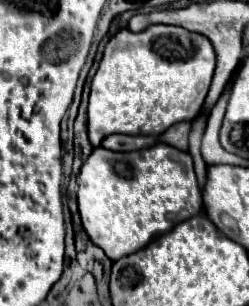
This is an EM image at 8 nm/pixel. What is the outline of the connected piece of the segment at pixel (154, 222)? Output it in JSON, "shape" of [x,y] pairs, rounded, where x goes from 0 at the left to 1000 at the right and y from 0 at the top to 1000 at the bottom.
{"shape":[[[627,467],[610,480],[578,480],[562,493],[522,500],[466,500],[418,480],[386,480],[369,507],[337,526],[305,598],[329,742],[353,761],[361,788],[394,801],[450,853],[586,807],[610,781],[683,755],[723,722],[795,703],[811,683],[811,631],[795,624],[771,513],[747,493],[699,487],[659,467]]]}

